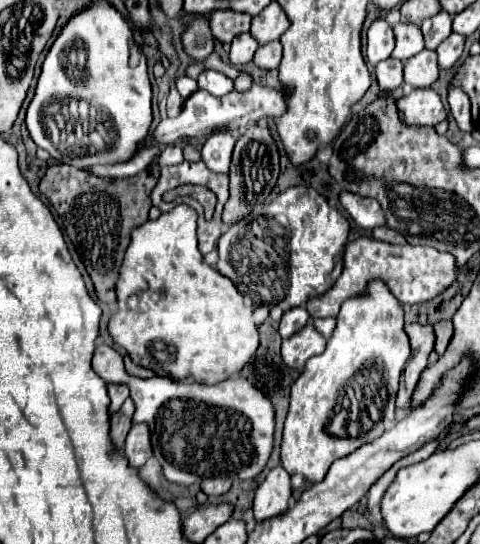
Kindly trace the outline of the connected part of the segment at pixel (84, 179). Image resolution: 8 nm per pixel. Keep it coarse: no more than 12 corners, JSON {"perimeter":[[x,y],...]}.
{"perimeter":[[156,158],[130,178],[48,166],[40,192],[104,304],[148,220]]}

